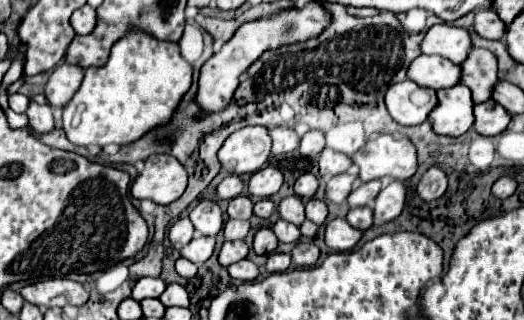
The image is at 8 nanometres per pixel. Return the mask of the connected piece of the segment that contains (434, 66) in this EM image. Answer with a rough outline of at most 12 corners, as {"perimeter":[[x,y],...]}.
{"perimeter":[[418,56],[408,78],[436,90],[460,84],[462,66]]}

